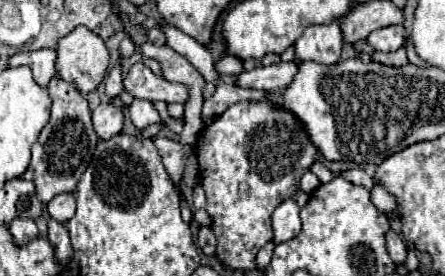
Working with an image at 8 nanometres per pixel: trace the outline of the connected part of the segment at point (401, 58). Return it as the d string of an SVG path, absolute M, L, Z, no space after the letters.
M399 48L399 50L391 52L391 54L387 54L387 52L375 52L375 54L373 54L373 60L375 60L375 62L381 62L381 64L385 64L385 66L395 66L395 68L405 66L405 64L409 62L405 48Z

